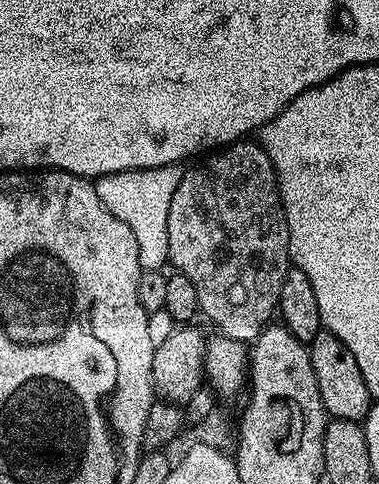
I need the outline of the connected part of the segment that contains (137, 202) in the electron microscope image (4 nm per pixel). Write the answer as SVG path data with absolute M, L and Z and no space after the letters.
M180 164L154 167L151 170L127 170L118 171L115 174L100 176L94 182L94 189L101 197L102 203L115 217L123 220L131 229L137 240L139 253L139 266L142 270L155 271L162 270L169 261L169 239L167 231L167 217L169 215L169 205L173 199L173 193L177 189L184 174L184 168Z

